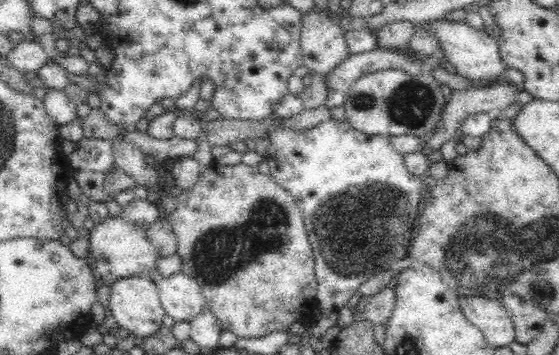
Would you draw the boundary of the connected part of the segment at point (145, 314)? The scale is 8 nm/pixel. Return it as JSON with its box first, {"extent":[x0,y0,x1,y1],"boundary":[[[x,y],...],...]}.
{"extent":[108,274,165,337],"boundary":[[[145,274],[114,281],[111,285],[110,306],[108,308],[123,333],[134,333],[134,337],[154,335],[163,325],[165,310],[159,299],[157,284]]]}

